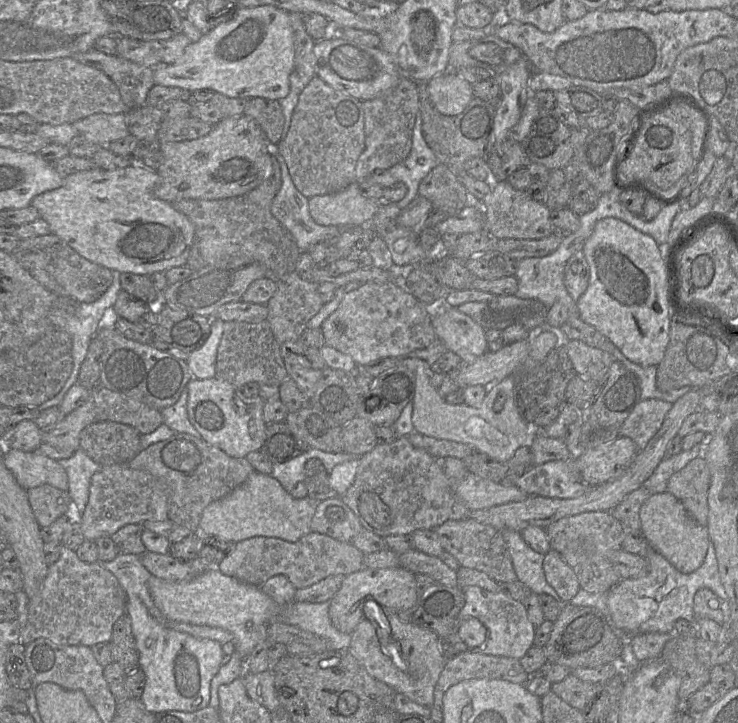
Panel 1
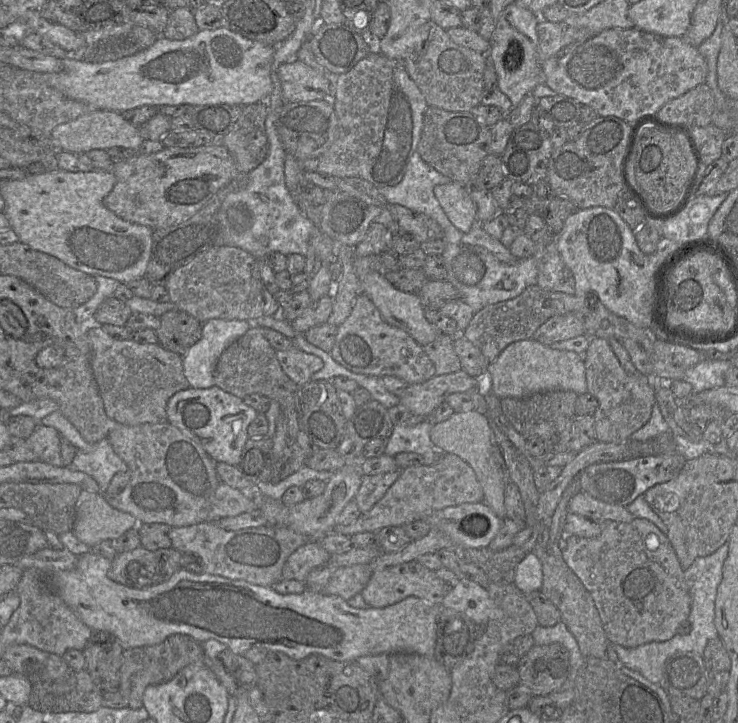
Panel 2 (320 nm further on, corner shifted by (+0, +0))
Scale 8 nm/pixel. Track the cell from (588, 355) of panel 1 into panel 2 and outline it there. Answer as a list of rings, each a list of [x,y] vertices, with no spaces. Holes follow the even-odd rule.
[[[592,337],[583,355],[587,393],[598,401],[598,408],[593,414],[595,421],[595,440],[603,443],[624,443],[630,436],[642,428],[650,419],[653,405],[656,403],[655,387],[652,378],[639,373],[628,374],[621,366],[607,339]]]

